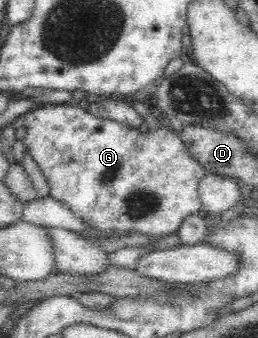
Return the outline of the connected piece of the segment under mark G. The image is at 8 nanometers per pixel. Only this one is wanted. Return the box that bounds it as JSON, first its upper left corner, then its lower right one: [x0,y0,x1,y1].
[24,104,207,238]

